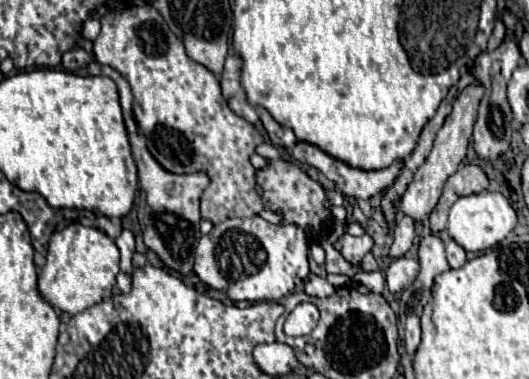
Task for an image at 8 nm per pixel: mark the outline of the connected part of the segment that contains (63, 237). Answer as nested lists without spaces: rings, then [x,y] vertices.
[[[72,223],[50,237],[46,265],[38,275],[38,291],[52,307],[58,307],[70,315],[82,313],[110,297],[116,275],[120,271],[118,263],[120,251],[104,231]]]

